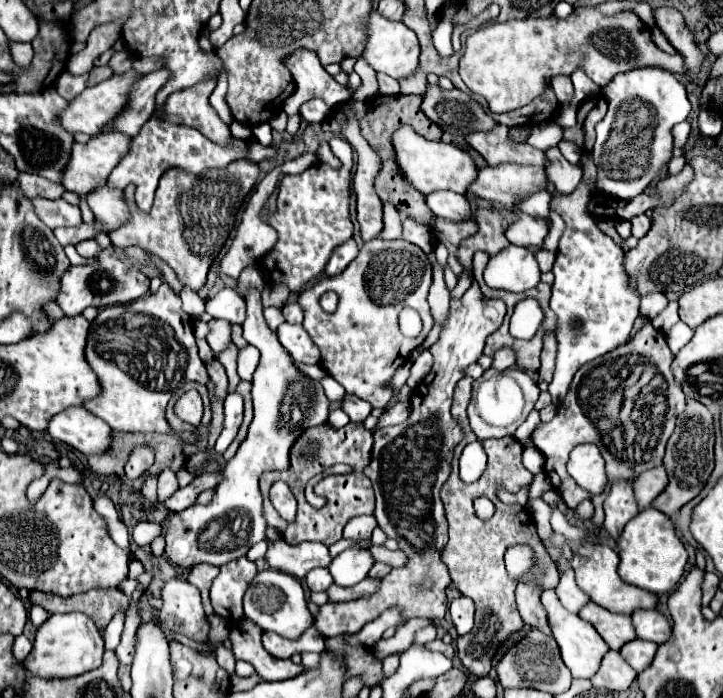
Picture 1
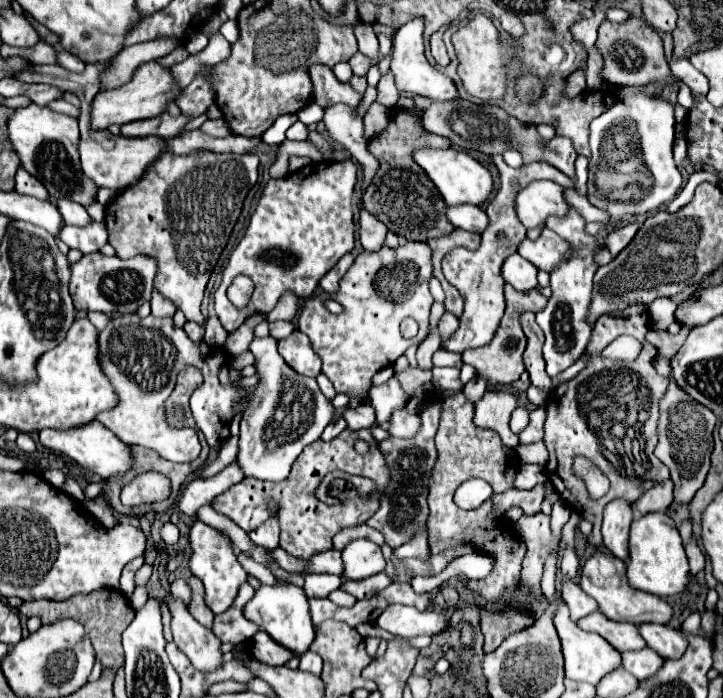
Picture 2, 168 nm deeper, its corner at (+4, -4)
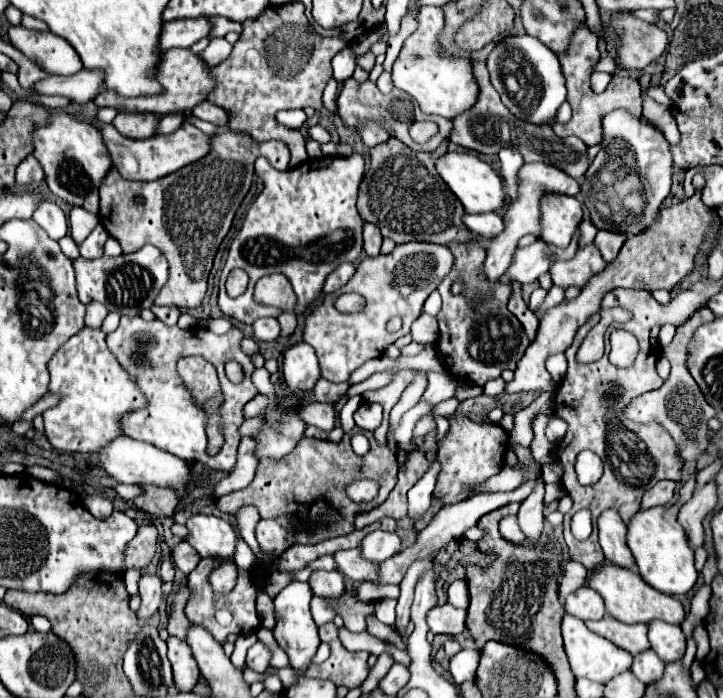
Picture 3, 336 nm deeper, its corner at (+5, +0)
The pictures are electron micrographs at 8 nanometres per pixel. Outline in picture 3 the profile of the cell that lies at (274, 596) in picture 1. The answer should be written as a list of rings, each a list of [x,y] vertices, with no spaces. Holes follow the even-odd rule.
[[[289,583],[277,597],[275,597],[275,611],[277,611],[277,625],[273,629],[273,635],[279,643],[279,647],[289,655],[289,663],[297,671],[305,671],[311,665],[311,659],[319,647],[319,635],[317,625],[311,619],[309,613],[309,601],[313,593],[307,583]]]

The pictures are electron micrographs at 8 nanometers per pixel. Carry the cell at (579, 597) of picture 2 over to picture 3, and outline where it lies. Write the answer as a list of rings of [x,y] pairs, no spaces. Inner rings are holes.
[[[581,587],[579,591],[567,595],[565,599],[565,611],[573,617],[579,617],[583,621],[587,619],[603,619],[605,617],[605,605],[603,605],[603,597],[593,591],[591,587]]]

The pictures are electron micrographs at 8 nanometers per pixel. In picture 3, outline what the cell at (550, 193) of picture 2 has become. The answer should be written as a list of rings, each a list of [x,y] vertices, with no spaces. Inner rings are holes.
[[[545,195],[541,203],[541,239],[567,247],[583,219],[583,205],[575,197]]]

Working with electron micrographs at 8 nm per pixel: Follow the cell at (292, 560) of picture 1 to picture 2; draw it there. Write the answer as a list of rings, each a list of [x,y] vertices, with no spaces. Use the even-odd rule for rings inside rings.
[[[328,549],[328,551],[322,551],[322,553],[314,553],[310,559],[306,559],[306,567],[304,567],[302,575],[308,575],[308,573],[334,573],[334,575],[340,575],[340,571],[342,571],[340,551]]]

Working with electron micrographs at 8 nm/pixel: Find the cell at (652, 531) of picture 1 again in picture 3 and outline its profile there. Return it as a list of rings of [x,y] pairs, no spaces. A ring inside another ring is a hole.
[[[655,507],[639,511],[627,531],[627,545],[635,557],[639,573],[645,583],[665,595],[681,595],[691,591],[699,573],[695,569],[693,549],[687,543],[687,533],[677,521],[677,513],[671,507]]]

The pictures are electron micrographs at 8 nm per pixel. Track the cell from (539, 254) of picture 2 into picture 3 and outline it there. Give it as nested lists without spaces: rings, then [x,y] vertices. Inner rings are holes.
[[[587,245],[583,249],[577,249],[571,261],[555,261],[549,273],[553,283],[561,289],[569,287],[583,289],[591,277],[595,277],[599,271],[605,269],[605,265],[607,263],[599,255],[599,249],[595,245]]]

